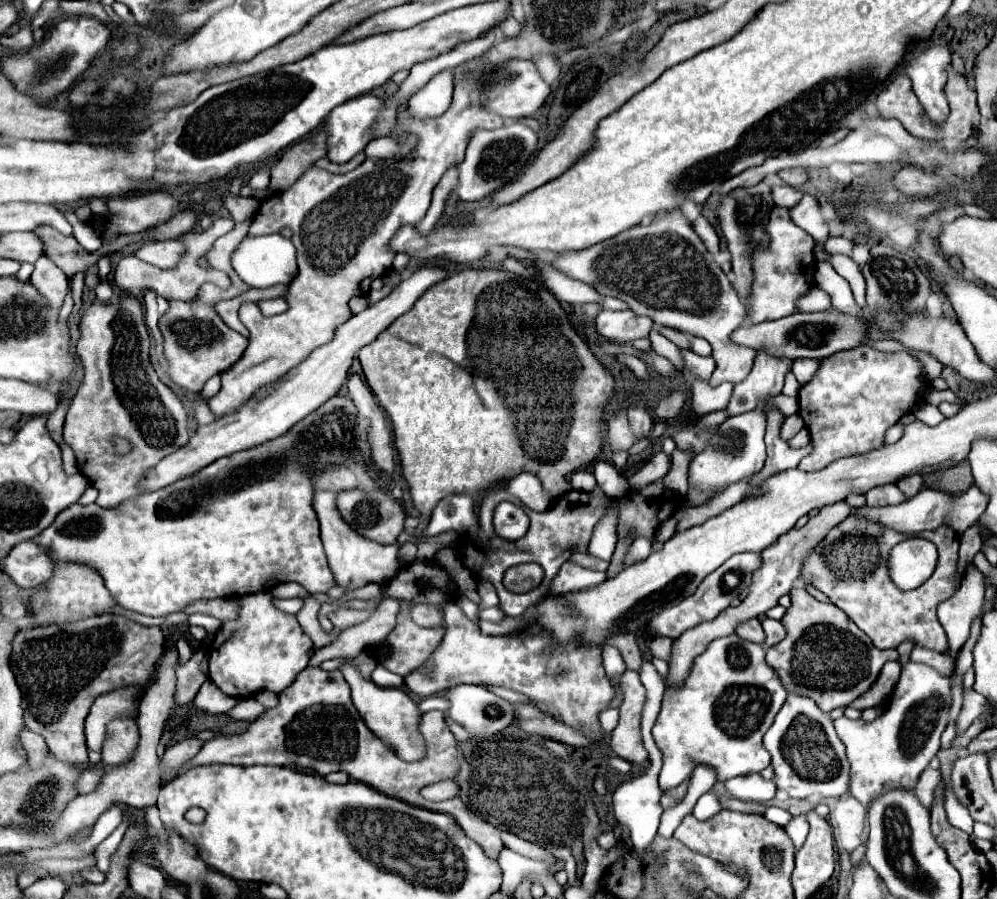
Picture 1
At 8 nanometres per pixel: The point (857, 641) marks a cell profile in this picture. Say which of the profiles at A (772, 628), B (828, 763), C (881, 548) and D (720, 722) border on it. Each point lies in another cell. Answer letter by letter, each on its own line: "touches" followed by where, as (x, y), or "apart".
A: touches (783, 637)
B: touches (811, 698)
C: touches (860, 628)
D: touches (775, 670)

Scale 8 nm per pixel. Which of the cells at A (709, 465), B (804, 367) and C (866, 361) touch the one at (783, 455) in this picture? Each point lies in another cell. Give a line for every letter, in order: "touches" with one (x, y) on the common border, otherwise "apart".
A: touches (764, 442)
B: apart
C: touches (807, 455)

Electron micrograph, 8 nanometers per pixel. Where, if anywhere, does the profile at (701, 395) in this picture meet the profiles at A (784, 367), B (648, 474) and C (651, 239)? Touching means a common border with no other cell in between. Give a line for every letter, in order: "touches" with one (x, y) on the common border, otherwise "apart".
A: touches (731, 396)
B: apart
C: touches (722, 382)

